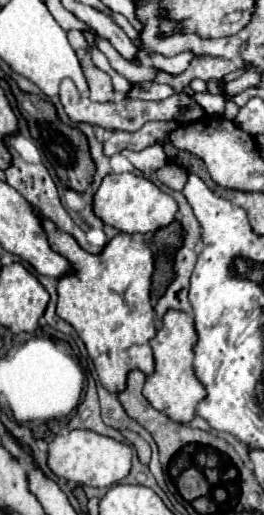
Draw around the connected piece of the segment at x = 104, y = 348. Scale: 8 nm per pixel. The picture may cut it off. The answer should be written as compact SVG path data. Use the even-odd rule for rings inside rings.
M34 208L34 214L40 216L50 246L74 268L72 274L58 278L56 314L78 332L94 362L100 382L116 394L124 390L128 370L138 368L144 374L152 374L154 358L148 340L156 334L154 310L150 306L154 258L146 240L120 232L102 248L100 254L90 254L80 248L74 236L58 230L50 218L42 216L38 208Z

